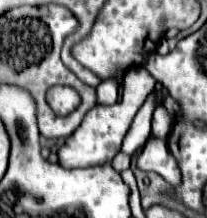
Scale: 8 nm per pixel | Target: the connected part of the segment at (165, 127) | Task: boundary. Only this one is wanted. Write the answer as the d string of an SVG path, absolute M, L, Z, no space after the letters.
M162 104L156 106L152 118L151 136L165 140L171 133L172 128L173 122L171 122L171 116L167 110Z

